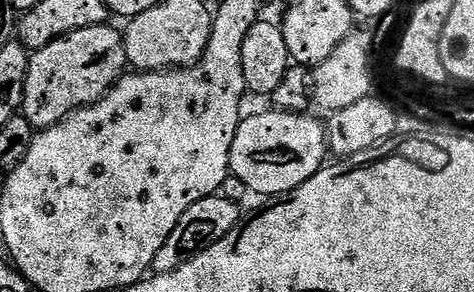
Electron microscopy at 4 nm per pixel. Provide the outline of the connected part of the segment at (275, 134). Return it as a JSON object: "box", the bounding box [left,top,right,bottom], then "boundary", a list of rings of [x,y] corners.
{"box":[229,108,327,196],"boundary":[[[268,108],[262,114],[253,114],[242,117],[239,128],[235,132],[235,144],[231,144],[231,160],[229,161],[229,168],[233,175],[239,180],[243,180],[243,184],[247,189],[256,194],[273,194],[269,196],[280,196],[282,194],[290,194],[295,188],[299,188],[299,184],[303,184],[307,180],[311,180],[311,176],[315,176],[317,171],[327,162],[327,126],[324,121],[321,122],[317,118],[312,118],[312,113],[309,112],[294,112],[292,110],[279,110],[276,108]]]}

